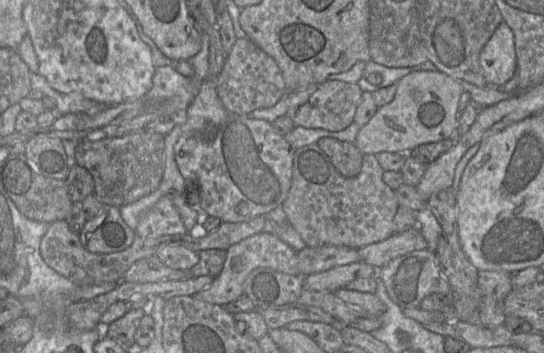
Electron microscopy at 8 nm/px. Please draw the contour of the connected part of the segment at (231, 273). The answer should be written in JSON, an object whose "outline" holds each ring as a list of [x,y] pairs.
{"outline":[[[262,231],[252,235],[227,250],[221,273],[214,278],[212,284],[195,294],[199,300],[225,306],[244,294],[243,284],[247,276],[256,268],[269,268],[289,275],[299,275],[297,252],[274,234]]]}

